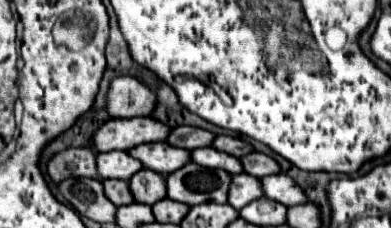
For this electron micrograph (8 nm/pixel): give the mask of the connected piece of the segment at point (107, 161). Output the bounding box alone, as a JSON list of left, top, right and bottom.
[96,152,142,180]

